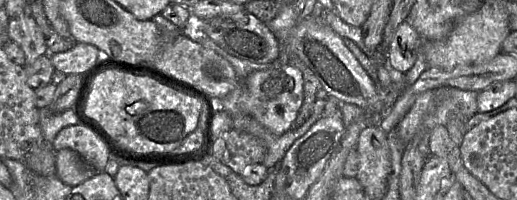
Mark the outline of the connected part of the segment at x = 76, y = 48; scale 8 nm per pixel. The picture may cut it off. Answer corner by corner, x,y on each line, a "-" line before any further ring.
75,43
67,52
47,54
55,68
66,75
81,74
94,65
102,52
91,44

